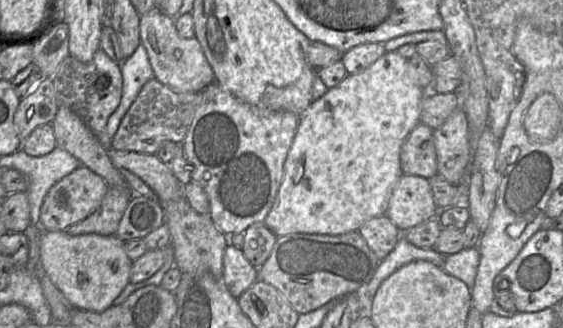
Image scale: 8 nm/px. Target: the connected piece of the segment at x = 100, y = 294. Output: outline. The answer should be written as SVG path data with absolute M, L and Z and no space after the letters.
M43 231L40 260L52 283L77 309L103 312L114 303L129 284L132 262L126 254L125 242L116 234L71 235L66 231Z

